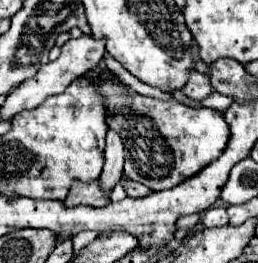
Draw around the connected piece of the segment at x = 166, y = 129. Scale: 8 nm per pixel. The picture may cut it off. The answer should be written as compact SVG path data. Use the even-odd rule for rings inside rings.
M112 72L100 74L100 90L108 104L108 128L122 132L124 140L124 176L148 188L166 190L194 176L218 160L230 140L230 128L224 114L212 108L190 108L176 100L152 100L138 96L134 104L122 104L122 88Z

